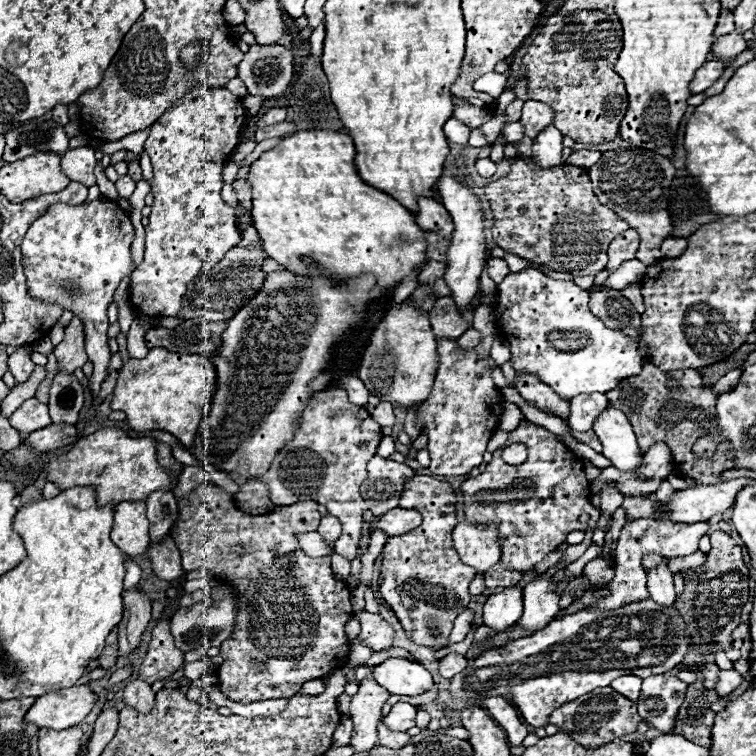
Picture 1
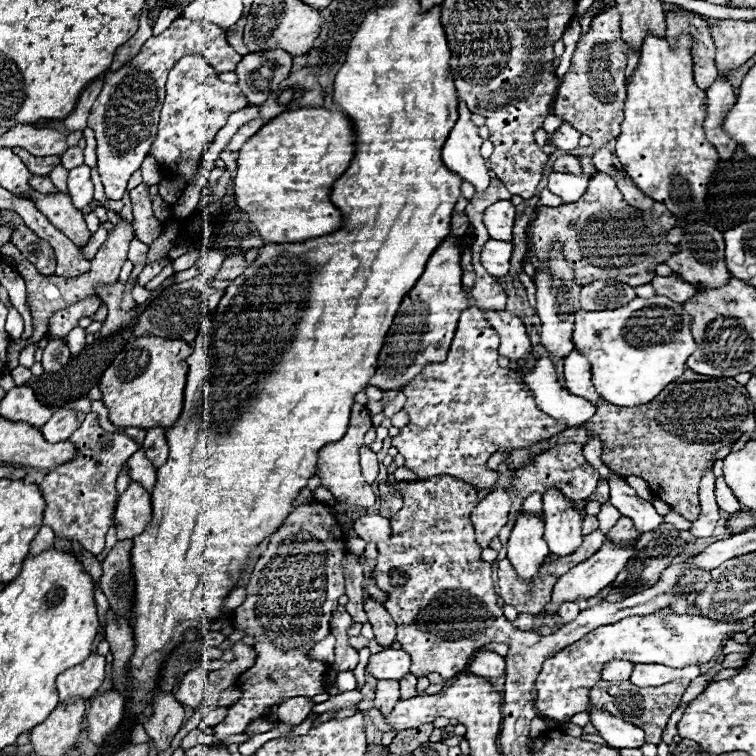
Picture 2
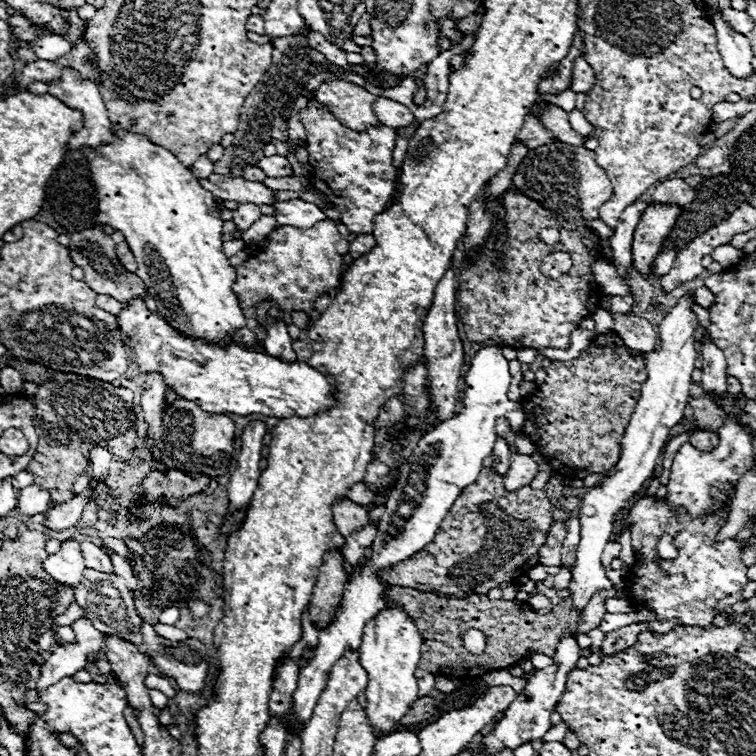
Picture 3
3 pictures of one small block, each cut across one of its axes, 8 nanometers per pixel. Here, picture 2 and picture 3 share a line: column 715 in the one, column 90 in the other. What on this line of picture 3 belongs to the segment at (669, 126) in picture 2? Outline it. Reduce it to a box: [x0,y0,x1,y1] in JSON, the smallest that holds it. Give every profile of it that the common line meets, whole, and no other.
[80,130,246,342]

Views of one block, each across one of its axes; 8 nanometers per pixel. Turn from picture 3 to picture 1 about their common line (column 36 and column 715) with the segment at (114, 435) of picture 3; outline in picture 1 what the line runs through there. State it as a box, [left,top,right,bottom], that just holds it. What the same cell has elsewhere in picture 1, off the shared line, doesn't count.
[608,362,736,484]

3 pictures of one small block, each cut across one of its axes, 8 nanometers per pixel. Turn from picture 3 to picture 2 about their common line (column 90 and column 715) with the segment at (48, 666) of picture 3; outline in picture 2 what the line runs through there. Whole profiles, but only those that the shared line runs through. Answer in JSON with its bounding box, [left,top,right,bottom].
[534,610,742,722]

